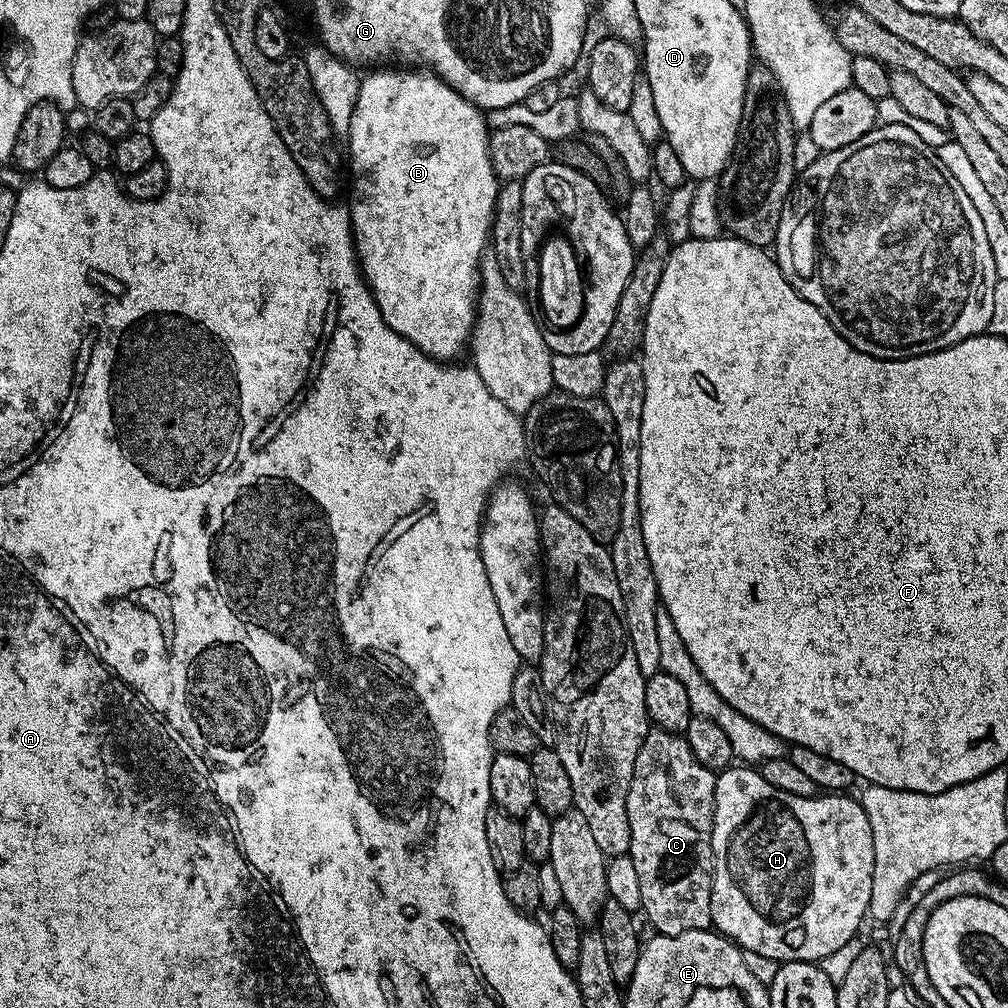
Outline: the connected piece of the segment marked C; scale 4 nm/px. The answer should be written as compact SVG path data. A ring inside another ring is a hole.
M653 727L646 734L642 742L642 750L638 750L634 762L634 774L630 782L630 790L626 798L626 814L630 822L630 846L628 855L632 857L634 867L638 873L638 883L642 890L640 903L643 915L648 915L649 922L659 935L673 936L685 933L686 930L709 929L712 925L712 823L714 822L714 806L716 805L716 778L717 773L711 768L702 766L698 758L694 758L694 750L690 750L687 739L679 732L668 732L664 728Z

